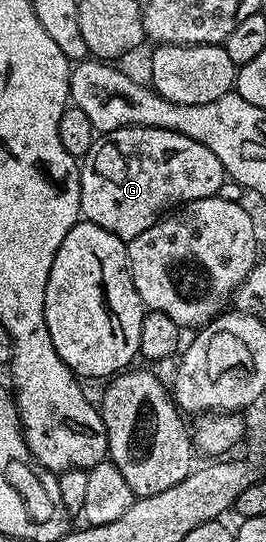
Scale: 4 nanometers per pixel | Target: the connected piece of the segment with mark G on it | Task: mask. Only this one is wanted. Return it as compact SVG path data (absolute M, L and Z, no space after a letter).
M135 126L101 133L88 150L88 154L81 157L80 171L82 216L96 226L104 226L104 230L127 242L144 234L144 230L148 230L148 226L157 222L167 210L177 209L193 200L219 195L223 191L224 173L220 158L216 158L216 154L212 154L208 146L192 142L192 138L184 134L163 128Z

